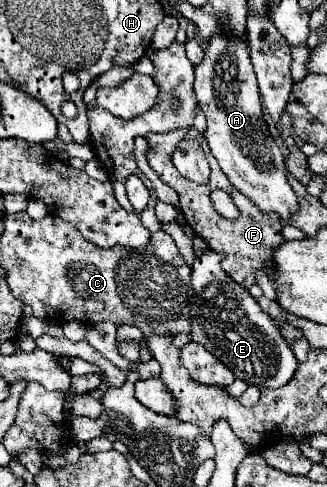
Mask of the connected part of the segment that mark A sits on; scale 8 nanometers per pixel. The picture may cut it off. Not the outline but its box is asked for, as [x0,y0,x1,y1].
[193,35,299,223]

